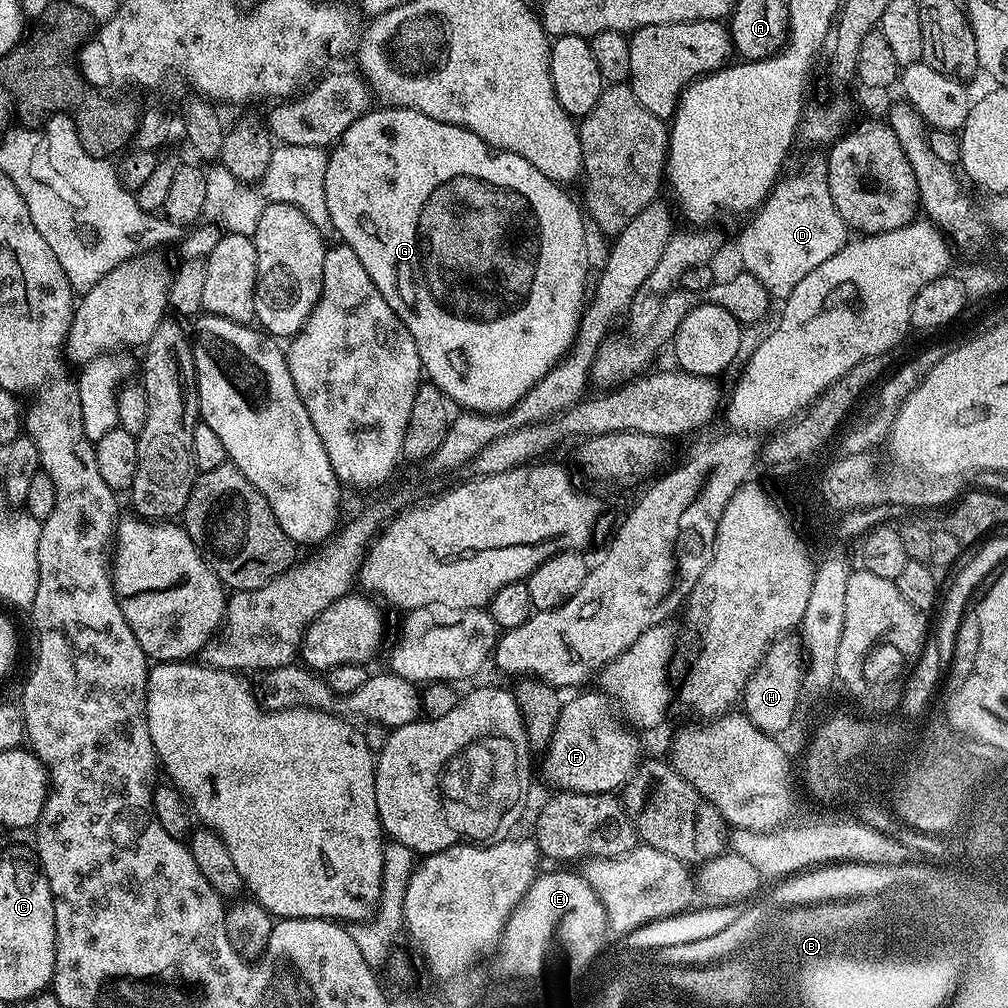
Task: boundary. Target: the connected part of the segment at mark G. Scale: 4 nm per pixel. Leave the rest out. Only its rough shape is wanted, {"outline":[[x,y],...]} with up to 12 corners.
{"outline":[[380,106],[332,232],[457,409],[507,414],[586,307],[585,213]]}

